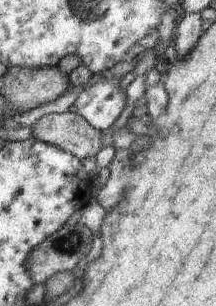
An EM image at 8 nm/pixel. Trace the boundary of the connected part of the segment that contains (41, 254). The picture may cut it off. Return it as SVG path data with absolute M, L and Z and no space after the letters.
M82 223L76 225L63 224L53 235L44 239L39 245L36 245L27 256L26 268L34 284L43 284L50 279L52 275L63 272L71 272L77 263L86 257L91 249L93 234Z

